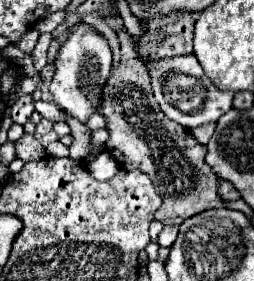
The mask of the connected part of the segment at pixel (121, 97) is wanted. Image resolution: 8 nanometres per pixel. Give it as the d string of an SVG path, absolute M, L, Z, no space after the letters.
M104 16L106 24L118 34L120 40L120 66L112 70L104 94L102 108L98 110L108 118L110 138L106 146L116 162L126 170L142 170L156 184L156 192L162 196L162 206L156 212L156 220L162 224L182 224L186 218L210 210L224 208L226 202L218 194L218 176L204 162L206 146L198 144L194 136L180 124L168 120L156 98L152 96L150 76L144 64L134 52L134 38L126 32L120 16Z

